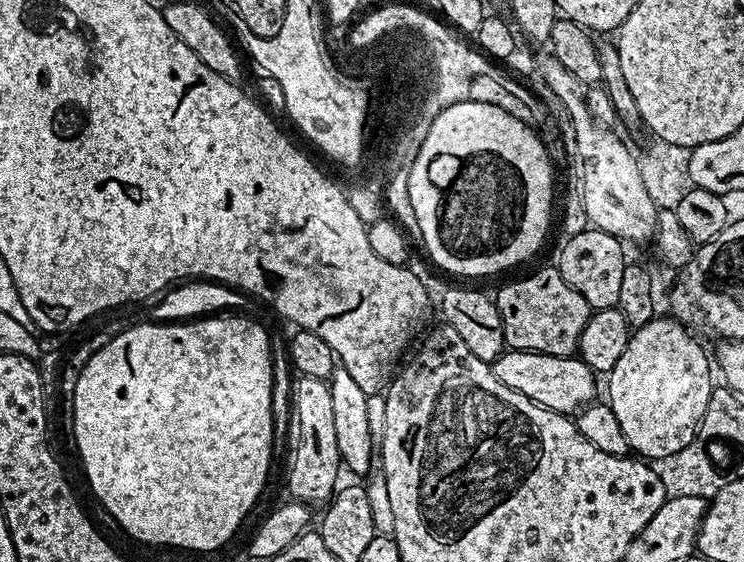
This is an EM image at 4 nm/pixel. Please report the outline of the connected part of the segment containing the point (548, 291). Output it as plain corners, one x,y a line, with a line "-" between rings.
559,267
544,268
533,276
512,280
501,286
494,299
502,318
504,342
509,349
555,356
570,356
579,349
590,309
586,298
564,281

